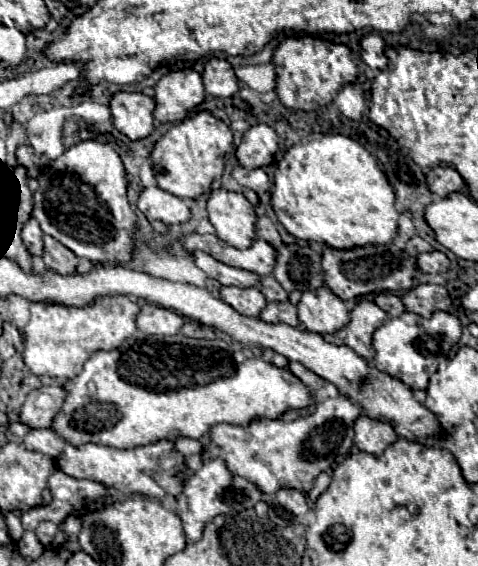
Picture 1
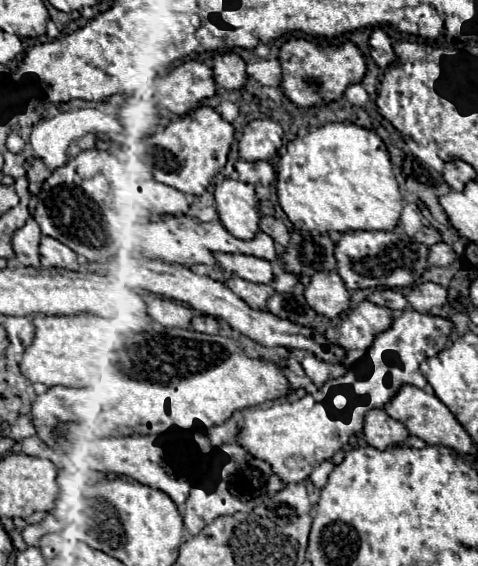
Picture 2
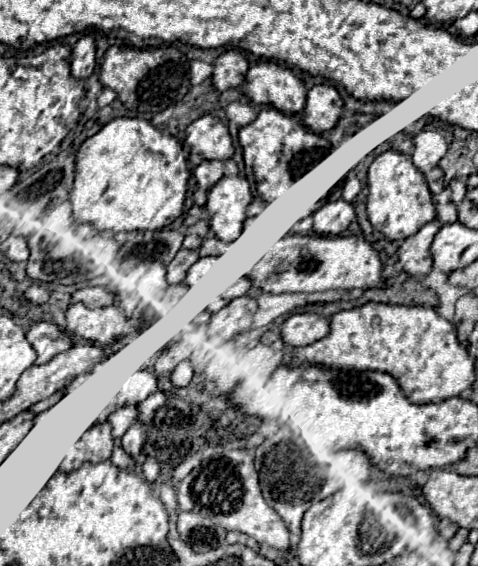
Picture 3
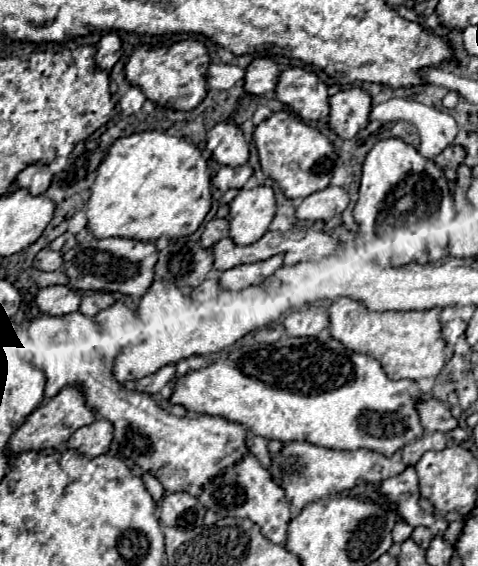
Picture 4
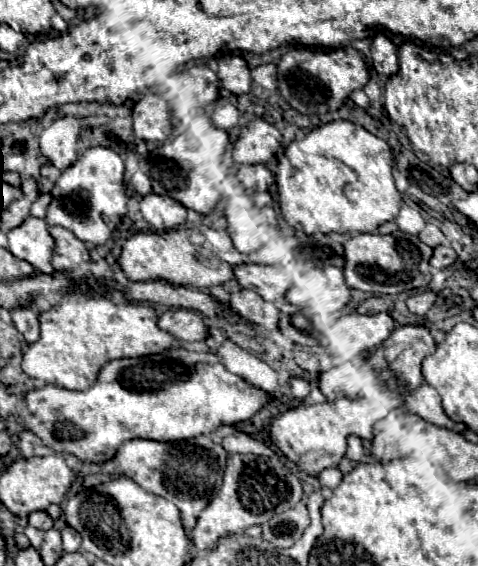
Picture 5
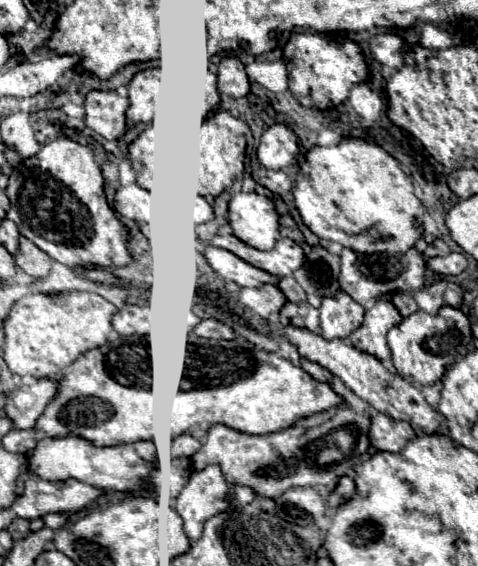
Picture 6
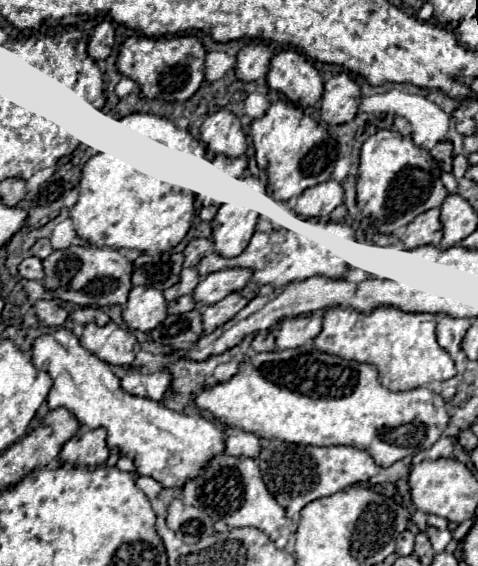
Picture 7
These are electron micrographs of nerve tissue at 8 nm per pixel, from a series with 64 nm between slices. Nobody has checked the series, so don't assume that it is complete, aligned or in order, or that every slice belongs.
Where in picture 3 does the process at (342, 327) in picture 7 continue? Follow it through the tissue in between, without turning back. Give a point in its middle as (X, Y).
(419, 348)

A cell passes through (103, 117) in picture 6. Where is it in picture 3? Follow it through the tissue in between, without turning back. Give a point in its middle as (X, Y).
(324, 103)

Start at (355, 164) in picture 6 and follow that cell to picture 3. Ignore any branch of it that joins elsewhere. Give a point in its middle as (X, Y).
(126, 175)

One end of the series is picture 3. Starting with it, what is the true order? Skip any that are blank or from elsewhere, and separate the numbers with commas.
3, 5, 7, 2, 4, 1, 6

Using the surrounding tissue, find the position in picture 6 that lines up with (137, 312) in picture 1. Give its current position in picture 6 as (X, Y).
(119, 312)

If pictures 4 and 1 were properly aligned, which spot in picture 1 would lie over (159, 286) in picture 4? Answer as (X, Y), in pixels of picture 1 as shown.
(326, 288)

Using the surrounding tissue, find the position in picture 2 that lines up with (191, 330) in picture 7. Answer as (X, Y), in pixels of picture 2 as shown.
(282, 312)

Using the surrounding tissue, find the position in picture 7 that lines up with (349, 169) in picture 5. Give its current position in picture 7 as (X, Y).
(119, 187)

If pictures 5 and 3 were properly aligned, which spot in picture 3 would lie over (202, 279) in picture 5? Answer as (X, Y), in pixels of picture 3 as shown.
(290, 285)

